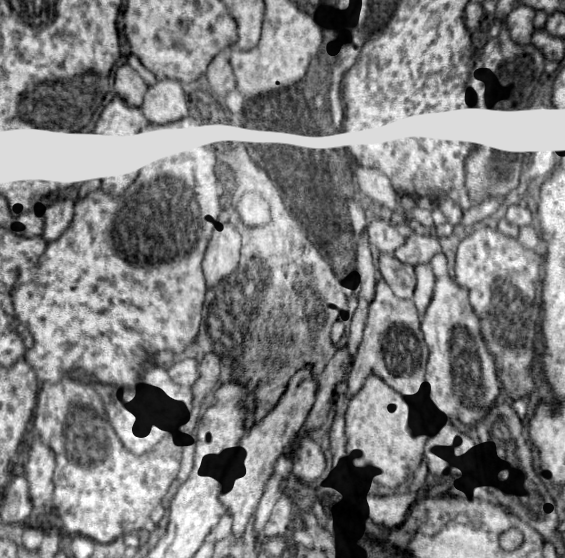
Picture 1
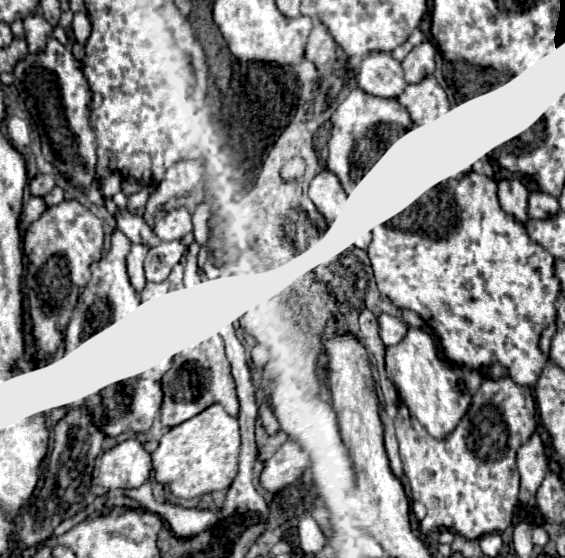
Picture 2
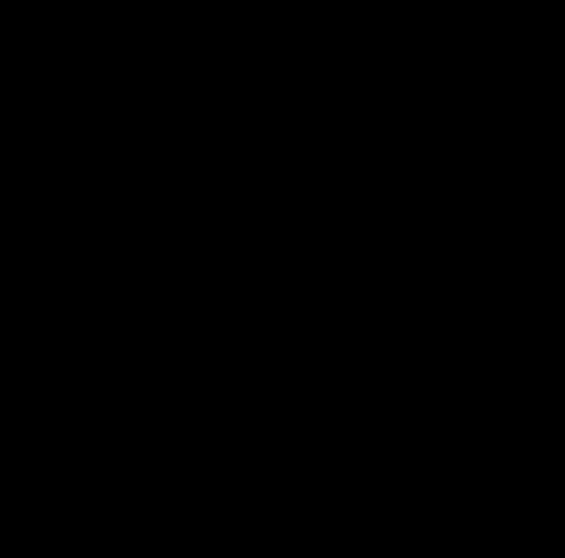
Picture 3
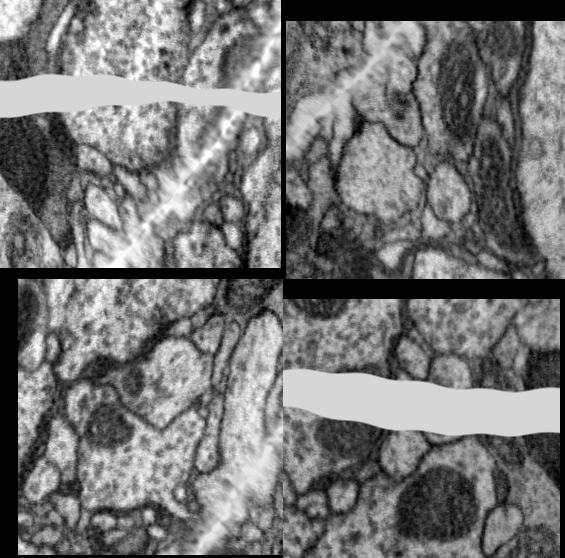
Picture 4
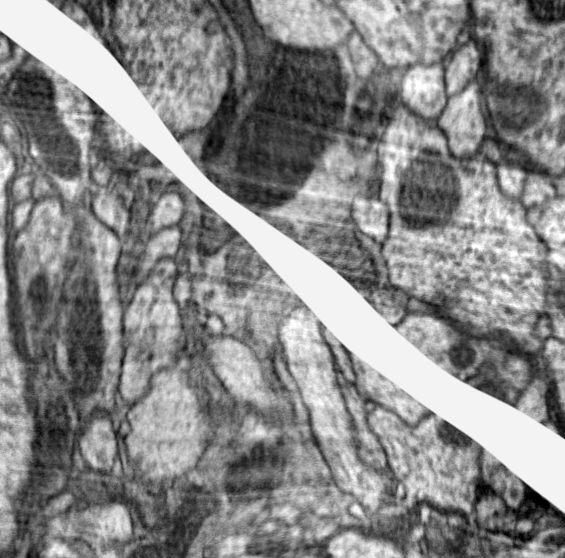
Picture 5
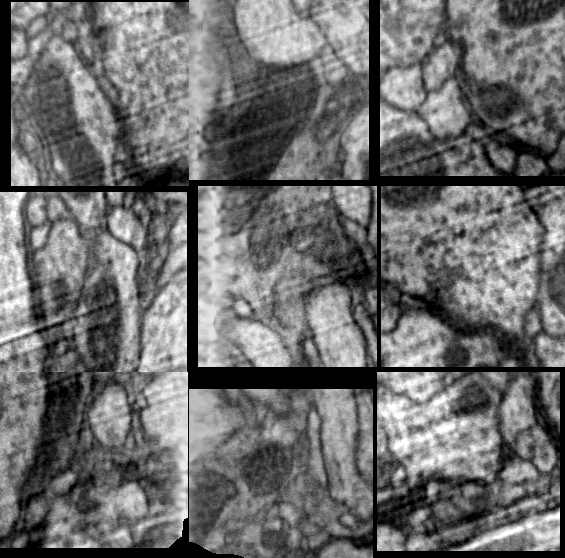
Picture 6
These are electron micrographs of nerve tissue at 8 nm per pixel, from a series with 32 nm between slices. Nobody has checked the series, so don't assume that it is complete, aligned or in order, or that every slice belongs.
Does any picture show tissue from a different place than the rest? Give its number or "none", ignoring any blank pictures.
none

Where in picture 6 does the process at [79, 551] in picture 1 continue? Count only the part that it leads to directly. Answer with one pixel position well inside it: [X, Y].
[469, 489]

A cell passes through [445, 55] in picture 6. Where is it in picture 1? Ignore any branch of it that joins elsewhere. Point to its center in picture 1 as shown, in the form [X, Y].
[129, 87]

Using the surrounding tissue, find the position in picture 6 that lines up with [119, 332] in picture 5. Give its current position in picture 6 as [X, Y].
[138, 328]

